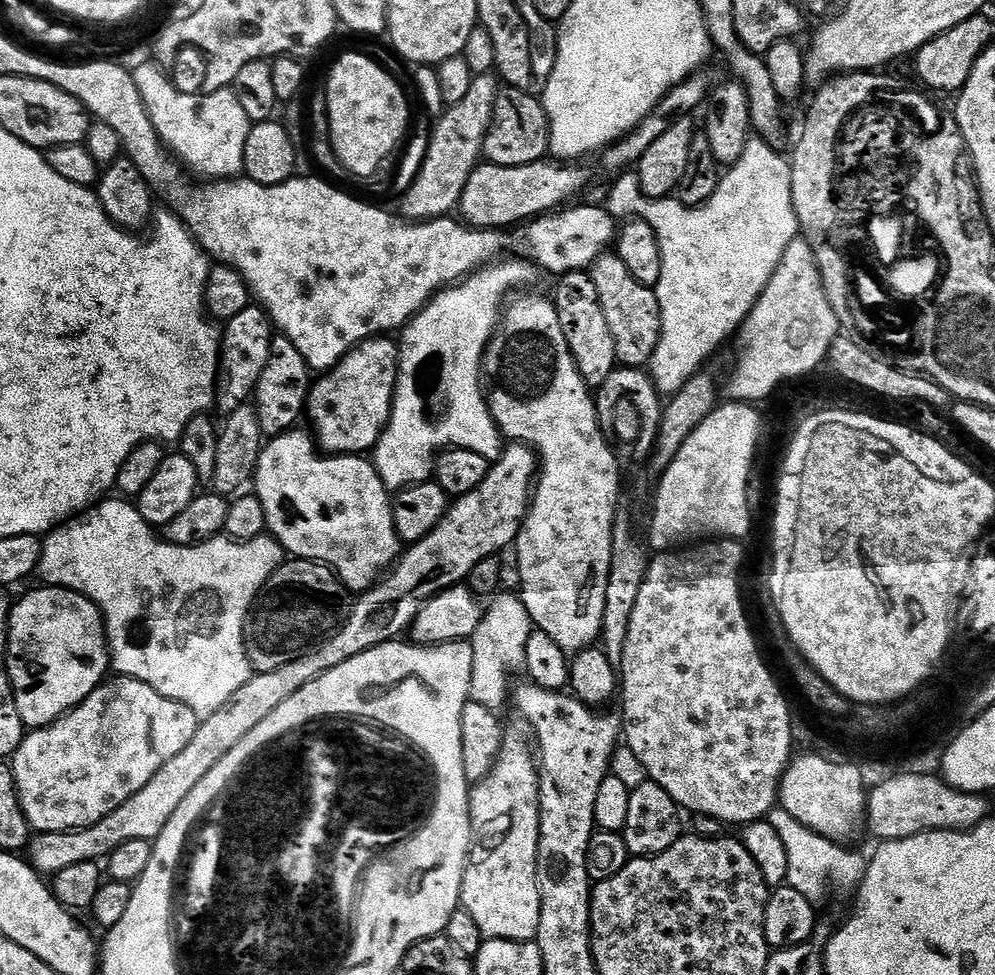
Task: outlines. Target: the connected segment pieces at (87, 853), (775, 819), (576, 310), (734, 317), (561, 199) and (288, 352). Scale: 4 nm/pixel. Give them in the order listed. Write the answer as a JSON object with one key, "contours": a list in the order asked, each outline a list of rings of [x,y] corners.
{"contours":[[[[519,442],[509,443],[501,451],[500,459],[489,467],[483,482],[466,495],[459,497],[434,526],[432,532],[426,534],[420,541],[413,543],[397,559],[394,570],[389,571],[383,579],[373,584],[367,592],[359,593],[357,600],[360,601],[357,604],[355,601],[351,605],[348,618],[344,621],[340,631],[331,637],[323,647],[309,652],[308,655],[298,658],[278,670],[253,674],[246,682],[246,686],[242,686],[242,690],[238,690],[238,694],[234,694],[234,698],[230,698],[230,702],[226,702],[226,706],[222,706],[222,710],[203,717],[197,723],[194,738],[190,738],[190,742],[181,752],[174,754],[174,758],[170,758],[170,762],[166,762],[166,766],[162,766],[162,770],[158,770],[158,774],[154,774],[154,778],[150,778],[150,782],[146,782],[146,786],[142,790],[138,790],[138,794],[134,794],[134,798],[130,798],[122,806],[118,806],[118,810],[114,810],[106,818],[102,818],[102,822],[89,828],[81,828],[78,832],[39,833],[30,844],[32,867],[45,877],[52,878],[57,872],[66,870],[68,866],[103,861],[111,856],[113,850],[126,842],[155,840],[158,834],[162,834],[162,826],[166,826],[166,822],[170,822],[174,810],[178,810],[178,805],[185,800],[186,794],[190,794],[190,790],[194,790],[194,786],[198,786],[198,782],[202,782],[202,778],[206,778],[206,774],[210,774],[210,770],[214,770],[214,766],[218,766],[218,762],[222,762],[222,758],[226,758],[226,754],[230,754],[230,750],[234,750],[234,746],[238,746],[238,742],[242,742],[242,738],[246,738],[246,734],[250,734],[250,730],[254,730],[254,726],[258,726],[258,722],[262,722],[262,718],[266,718],[266,714],[278,710],[278,706],[282,706],[282,702],[286,702],[286,698],[290,698],[290,694],[302,690],[302,686],[314,682],[334,666],[362,654],[367,648],[397,639],[403,628],[404,631],[411,629],[413,622],[416,621],[416,615],[420,613],[424,603],[432,596],[437,596],[445,588],[463,585],[467,581],[468,575],[474,570],[474,566],[478,566],[478,562],[482,562],[482,558],[503,553],[502,550],[507,544],[508,547],[515,545],[520,527],[524,525],[524,515],[528,512],[537,476],[537,453],[529,445]]],[[[777,807],[769,812],[766,820],[778,832],[786,848],[789,862],[786,884],[801,891],[809,902],[815,906],[822,905],[823,900],[832,892],[832,884],[837,884],[840,888],[859,889],[864,880],[865,857],[860,857],[856,852],[847,852],[843,843],[829,840],[827,836],[819,836],[813,828],[798,822],[785,808]]],[[[584,270],[567,272],[555,283],[554,303],[558,322],[562,322],[562,330],[566,334],[566,342],[574,354],[574,362],[588,387],[593,390],[598,389],[604,382],[613,379],[612,371],[618,368],[614,350],[614,334],[610,334],[610,326],[606,323],[606,314],[602,314],[598,290],[594,290],[591,275]]],[[[752,134],[748,137],[745,144],[745,150],[742,156],[738,158],[731,167],[721,175],[718,186],[714,190],[714,194],[704,204],[689,206],[683,204],[682,201],[675,198],[653,198],[644,195],[640,191],[640,177],[632,174],[632,176],[624,176],[612,189],[608,192],[608,201],[606,201],[608,213],[617,218],[635,218],[644,220],[654,230],[657,235],[658,246],[661,252],[661,277],[655,285],[656,297],[658,298],[658,306],[660,307],[660,337],[658,344],[650,361],[650,379],[656,385],[657,393],[674,394],[683,387],[683,385],[695,375],[700,369],[705,367],[704,359],[727,338],[739,329],[744,319],[750,314],[750,310],[756,305],[756,300],[764,292],[765,286],[770,282],[770,278],[774,274],[774,270],[780,264],[782,254],[786,250],[786,246],[790,246],[790,242],[797,239],[798,233],[801,231],[798,218],[794,214],[794,202],[792,201],[792,166],[789,157],[783,151],[771,148],[765,140],[759,136]]],[[[548,158],[526,166],[498,166],[481,162],[476,165],[462,190],[459,215],[465,224],[504,230],[555,212],[575,201],[579,197],[576,195],[587,186],[588,172],[582,165],[580,162],[553,162]]],[[[279,334],[273,335],[270,342],[270,358],[266,362],[266,370],[262,370],[262,378],[258,378],[254,393],[254,405],[265,437],[280,436],[281,433],[295,429],[296,424],[306,412],[310,389],[310,369],[306,358],[290,342],[290,338]]]]}

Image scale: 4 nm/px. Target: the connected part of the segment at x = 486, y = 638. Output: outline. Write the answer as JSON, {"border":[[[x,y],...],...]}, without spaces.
{"border":[[[515,591],[503,592],[491,597],[492,605],[487,605],[478,630],[470,638],[474,662],[468,694],[471,700],[478,702],[478,706],[486,706],[493,710],[500,710],[507,700],[509,703],[510,689],[513,687],[512,675],[525,667],[526,646],[534,631],[532,619],[523,600]]]}

